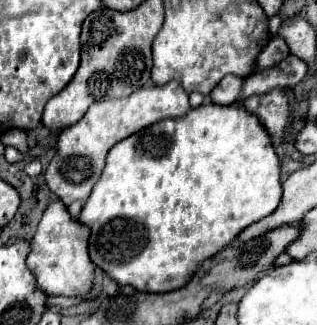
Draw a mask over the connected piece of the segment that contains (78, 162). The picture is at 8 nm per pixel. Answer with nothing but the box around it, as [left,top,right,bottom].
[46,81,190,205]

